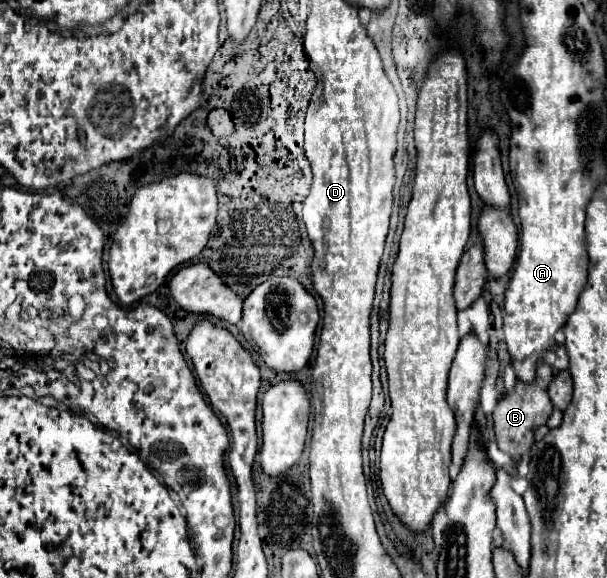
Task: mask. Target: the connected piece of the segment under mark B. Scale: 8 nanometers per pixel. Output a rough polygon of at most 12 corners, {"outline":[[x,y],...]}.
{"outline":[[551,364],[517,380],[493,412],[499,450],[521,458],[551,416]]}

